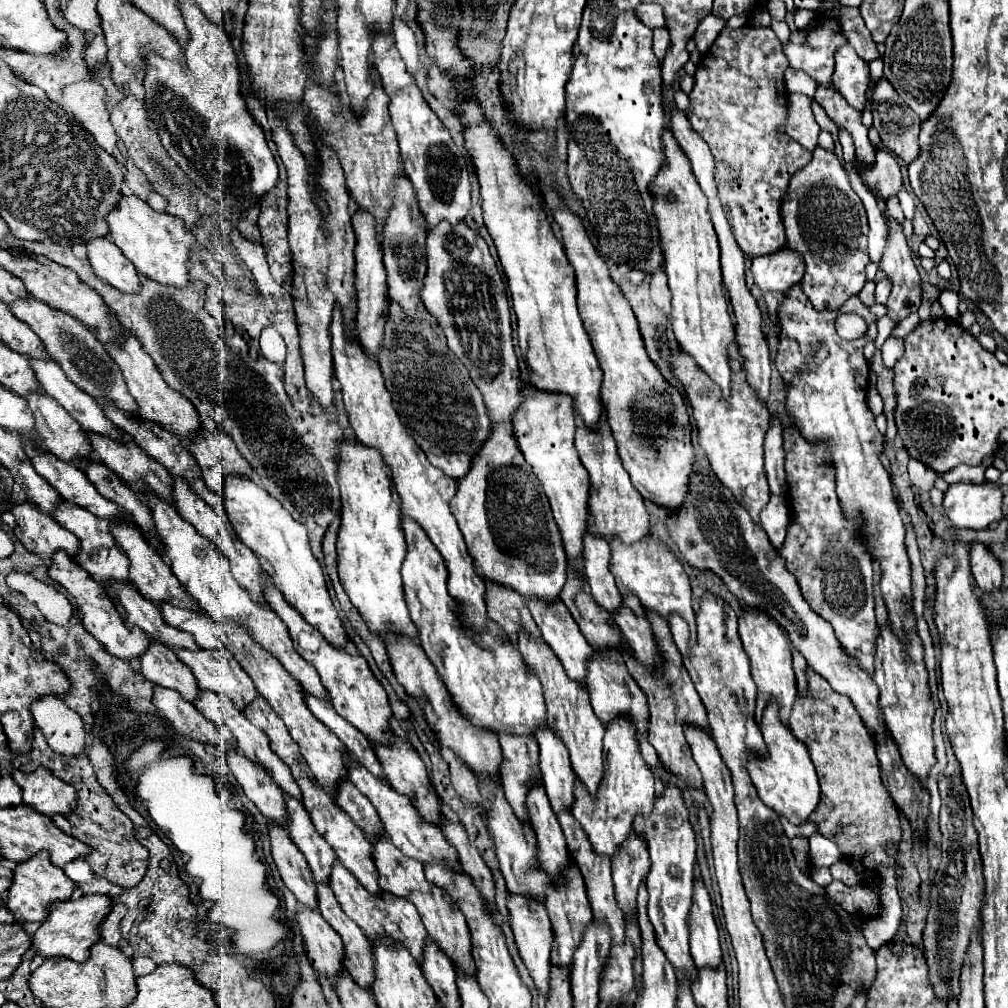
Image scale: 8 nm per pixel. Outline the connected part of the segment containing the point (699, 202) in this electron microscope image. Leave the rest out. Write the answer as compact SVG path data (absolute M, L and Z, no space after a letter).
M669 130L663 134L663 142L667 146L667 166L659 170L659 178L651 184L651 192L655 194L655 216L659 216L659 234L663 234L665 274L669 276L671 290L669 324L681 350L721 386L723 398L729 400L733 372L729 346L735 344L735 324L731 322L729 304L723 294L719 242L707 218L707 198L691 174L691 164L683 158L683 150L679 150Z

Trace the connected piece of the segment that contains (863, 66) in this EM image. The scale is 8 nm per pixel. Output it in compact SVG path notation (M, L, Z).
M845 42L835 52L835 72L833 72L833 88L857 110L865 108L867 90L869 90L869 68L867 62L861 60L855 48Z

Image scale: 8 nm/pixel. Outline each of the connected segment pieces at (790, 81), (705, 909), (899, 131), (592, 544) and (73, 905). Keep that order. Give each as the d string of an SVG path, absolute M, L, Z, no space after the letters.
M791 67L785 70L784 80L789 94L798 92L813 98L817 89L816 82L810 76Z
M695 880L691 906L691 956L697 970L717 968L721 964L719 930L713 918L711 898L701 880Z
M881 78L873 90L871 90L871 102L869 102L869 108L873 112L873 126L877 128L883 144L887 150L891 150L895 156L903 158L907 164L913 162L917 156L919 156L919 142L917 142L917 136L919 136L919 126L921 126L921 120L919 116L899 98L899 94L895 92L895 88L889 84L889 80Z
M587 532L585 534L585 560L587 560L585 576L587 576L589 592L595 598L595 602L613 616L623 606L623 598L609 570L609 564L611 564L609 542L603 542L603 538L591 538L591 534Z
M101 894L81 896L79 900L55 902L55 906L51 906L47 922L43 922L33 936L33 948L45 958L65 956L75 962L85 962L91 956L91 946L101 940L101 924L111 912L111 906L113 904L109 902L109 898Z

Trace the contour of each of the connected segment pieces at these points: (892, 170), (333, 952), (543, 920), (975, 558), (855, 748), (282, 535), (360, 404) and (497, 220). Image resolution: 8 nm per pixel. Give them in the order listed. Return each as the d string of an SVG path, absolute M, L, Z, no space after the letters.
M877 150L875 162L871 166L863 166L861 162L857 162L857 170L863 184L873 192L877 200L897 196L903 188L903 174L899 170L899 164L887 150Z
M299 908L295 914L295 920L301 928L305 954L311 962L311 966L327 976L333 978L343 970L343 944L335 930L331 930L331 924L321 916L319 908Z
M507 896L507 906L511 912L511 928L515 934L519 954L521 954L531 978L535 980L539 996L543 996L543 1000L545 1000L549 996L549 980L551 980L549 954L551 954L551 946L553 946L553 928L551 928L547 910L545 910L545 906L535 906L535 902L531 902L529 898L511 898L511 896Z
M975 544L971 548L971 572L983 592L995 592L1003 584L1001 564L983 544Z
M809 668L807 680L811 690L805 698L797 696L789 728L793 736L807 746L821 784L821 802L811 814L811 820L819 826L819 832L825 838L833 840L839 850L851 858L865 884L871 880L871 876L877 876L879 864L893 866L897 878L901 878L899 864L883 850L887 840L899 842L901 828L899 810L895 808L895 802L881 782L881 766L873 738L869 736L861 716L847 696L837 694L825 678Z
M227 474L223 484L225 484L227 516L233 524L237 538L247 548L251 548L257 558L265 560L265 562L261 562L261 568L267 574L271 574L273 584L283 592L285 600L311 626L315 626L319 632L323 632L323 636L331 644L343 648L345 646L345 628L329 598L323 568L311 552L307 528L303 524L299 524L295 518L291 518L291 514L281 506L281 502L275 500L265 488L259 488L251 478L241 476L241 474Z
M337 308L333 312L333 322L331 322L331 352L333 352L333 368L335 376L341 384L343 392L343 402L345 410L349 414L349 424L357 434L357 440L363 446L379 450L383 456L383 462L391 470L393 484L401 496L401 506L403 506L403 516L415 520L429 540L435 544L435 548L441 552L447 570L449 570L449 594L457 600L463 618L473 630L485 630L487 628L487 606L485 606L485 582L475 574L471 556L467 554L463 534L457 526L457 520L451 512L449 502L457 494L457 482L453 478L447 478L443 470L435 468L423 450L411 440L407 434L405 426L399 420L399 414L395 412L391 404L391 394L385 388L383 374L379 370L379 364L375 364L375 358L367 358L363 354L361 346L357 342L347 342L345 330L343 330L343 318L341 310Z
M461 102L459 116L467 128L465 146L481 184L485 226L497 246L513 298L519 346L529 368L529 380L535 390L571 396L573 412L591 432L595 432L605 412L601 400L603 372L577 312L573 266L569 264L561 242L553 234L551 218L533 188L519 176L515 158L503 148L497 134L489 128L483 110L475 102Z

